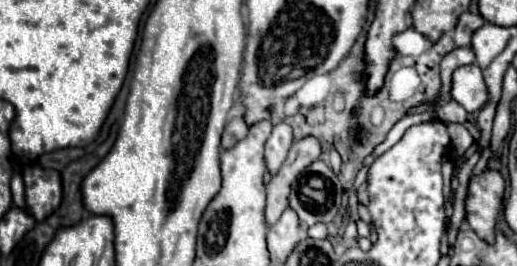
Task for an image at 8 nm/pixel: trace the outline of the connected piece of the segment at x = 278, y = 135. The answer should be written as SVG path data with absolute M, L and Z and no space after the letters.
M287 123L275 125L265 145L265 161L267 161L267 169L271 175L275 175L275 171L279 171L279 167L283 165L283 159L287 157L291 143L293 143L291 127Z

